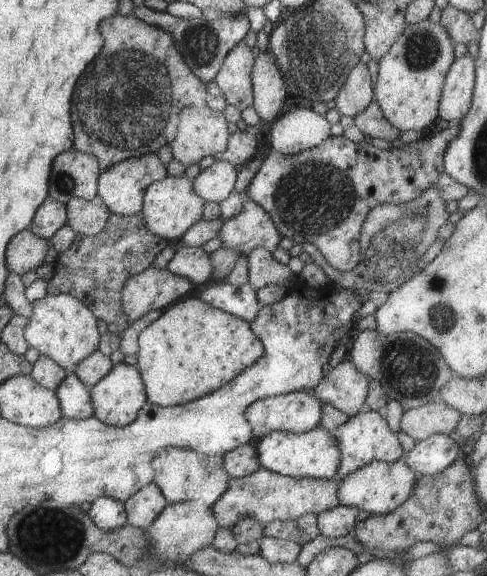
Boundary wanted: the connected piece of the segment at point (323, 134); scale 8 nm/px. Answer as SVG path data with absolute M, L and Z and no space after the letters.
M290 108L267 125L269 144L275 152L294 155L316 147L329 135L330 124L311 108Z

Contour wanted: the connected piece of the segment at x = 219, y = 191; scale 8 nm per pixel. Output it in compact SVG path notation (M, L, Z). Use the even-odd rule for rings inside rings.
M213 161L192 180L193 192L210 203L220 203L234 190L237 170L227 161Z

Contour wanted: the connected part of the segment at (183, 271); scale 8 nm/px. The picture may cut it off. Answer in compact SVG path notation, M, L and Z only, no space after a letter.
M182 245L173 251L165 269L186 278L190 284L203 284L210 279L212 266L209 254L203 252L201 247Z

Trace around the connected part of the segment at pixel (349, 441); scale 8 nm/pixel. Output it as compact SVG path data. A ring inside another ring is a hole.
M364 409L347 417L343 424L333 428L333 436L336 438L340 452L339 466L336 470L337 477L341 479L355 469L374 460L392 463L399 457L403 457L405 453L395 435L389 429L381 412Z

